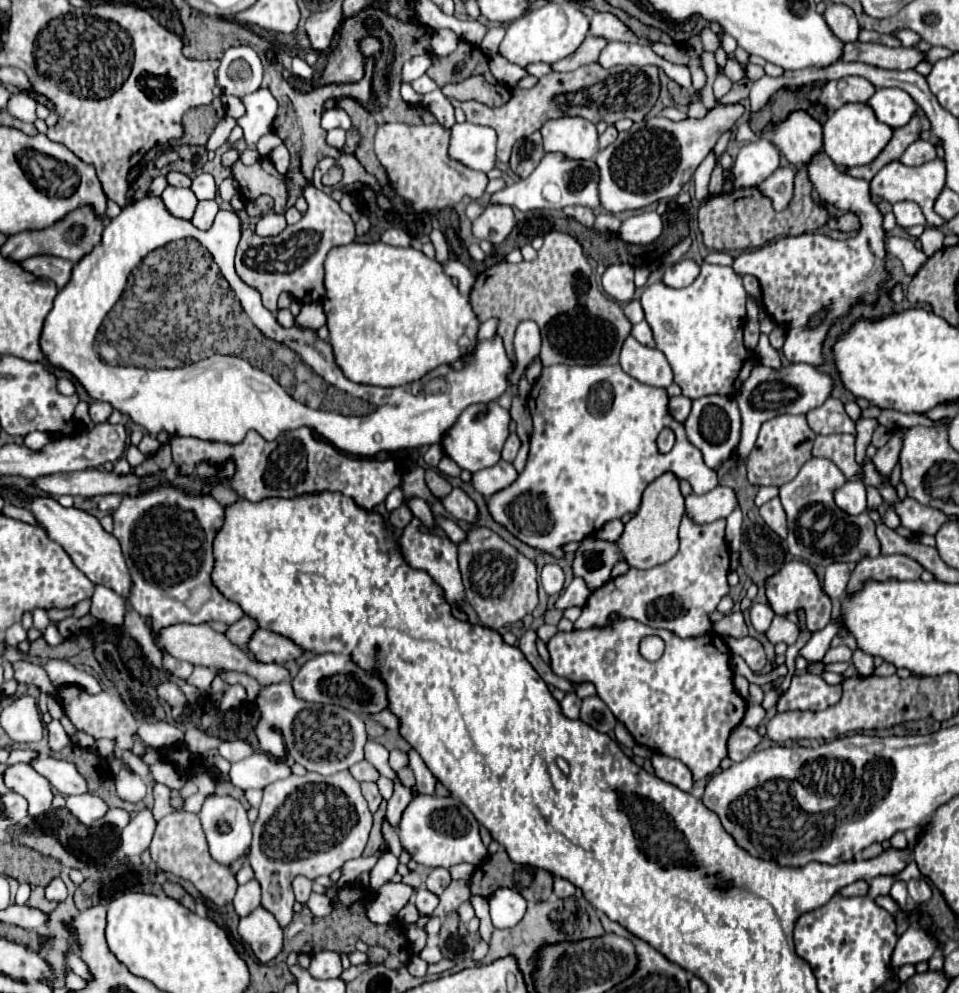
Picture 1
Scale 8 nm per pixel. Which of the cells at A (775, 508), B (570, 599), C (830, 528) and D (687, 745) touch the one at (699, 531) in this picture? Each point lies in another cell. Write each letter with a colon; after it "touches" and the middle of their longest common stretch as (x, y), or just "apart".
A: apart
B: touches (587, 600)
C: apart
D: touches (645, 625)

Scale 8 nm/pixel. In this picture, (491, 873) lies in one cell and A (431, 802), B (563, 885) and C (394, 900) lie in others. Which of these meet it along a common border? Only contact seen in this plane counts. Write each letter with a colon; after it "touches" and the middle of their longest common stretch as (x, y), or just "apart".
A: touches (484, 860)
B: touches (552, 886)
C: apart

